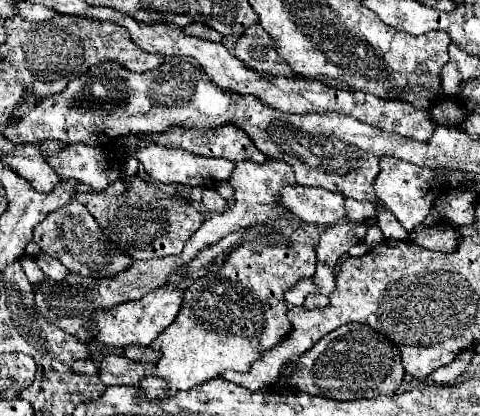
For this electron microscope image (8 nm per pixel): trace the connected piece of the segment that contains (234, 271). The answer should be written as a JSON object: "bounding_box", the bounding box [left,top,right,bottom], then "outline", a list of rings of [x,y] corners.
{"bounding_box":[99,241,315,389],"outline":[[[245,241],[227,259],[219,265],[217,271],[207,271],[199,277],[191,287],[183,291],[183,305],[175,317],[175,321],[159,333],[159,337],[149,345],[153,351],[161,353],[159,361],[153,363],[137,363],[125,355],[105,355],[99,363],[99,379],[105,385],[139,385],[143,379],[155,375],[165,379],[171,389],[191,389],[201,381],[213,379],[221,375],[225,369],[247,371],[251,363],[269,347],[275,347],[287,333],[287,303],[283,299],[283,291],[297,283],[303,277],[311,277],[315,273],[315,249],[307,243],[287,243],[287,245],[269,245],[261,241]]]}

